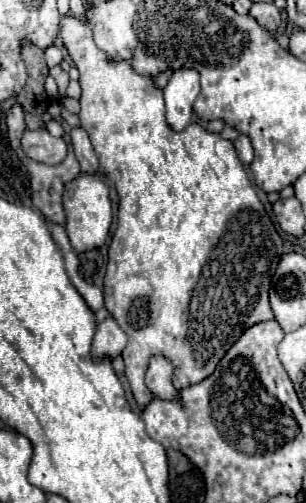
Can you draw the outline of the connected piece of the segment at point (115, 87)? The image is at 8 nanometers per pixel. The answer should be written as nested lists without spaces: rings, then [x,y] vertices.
[[[65,16],[61,20],[61,38],[65,48],[69,50],[69,56],[73,58],[75,66],[79,68],[79,84],[81,84],[81,126],[87,130],[93,148],[99,156],[101,168],[105,172],[105,176],[109,178],[109,182],[115,186],[117,194],[119,194],[119,214],[117,214],[117,230],[111,238],[111,246],[109,246],[109,262],[107,262],[107,272],[105,272],[105,286],[103,286],[103,294],[105,294],[105,308],[109,310],[109,316],[117,320],[119,328],[129,336],[129,342],[123,350],[123,360],[125,360],[125,376],[131,384],[133,396],[137,400],[137,404],[141,408],[145,408],[151,400],[153,394],[151,390],[145,386],[145,370],[149,366],[149,358],[161,354],[163,358],[167,358],[175,372],[173,372],[173,384],[177,388],[187,388],[193,384],[199,384],[201,380],[205,380],[207,376],[213,374],[213,370],[217,368],[219,360],[227,354],[227,350],[241,338],[241,334],[251,328],[257,322],[265,322],[265,320],[273,320],[273,310],[269,306],[269,286],[271,286],[271,276],[275,274],[275,268],[283,256],[283,240],[277,234],[271,218],[267,216],[257,192],[251,188],[251,182],[243,170],[241,160],[237,158],[235,146],[229,140],[223,140],[219,134],[211,134],[207,132],[201,124],[189,124],[185,130],[175,132],[167,126],[165,122],[165,104],[163,104],[163,92],[157,90],[153,86],[153,78],[141,76],[137,74],[129,62],[115,62],[111,60],[105,52],[97,50],[97,46],[93,44],[93,36],[91,30],[87,28],[87,22],[77,20],[75,16]]]

